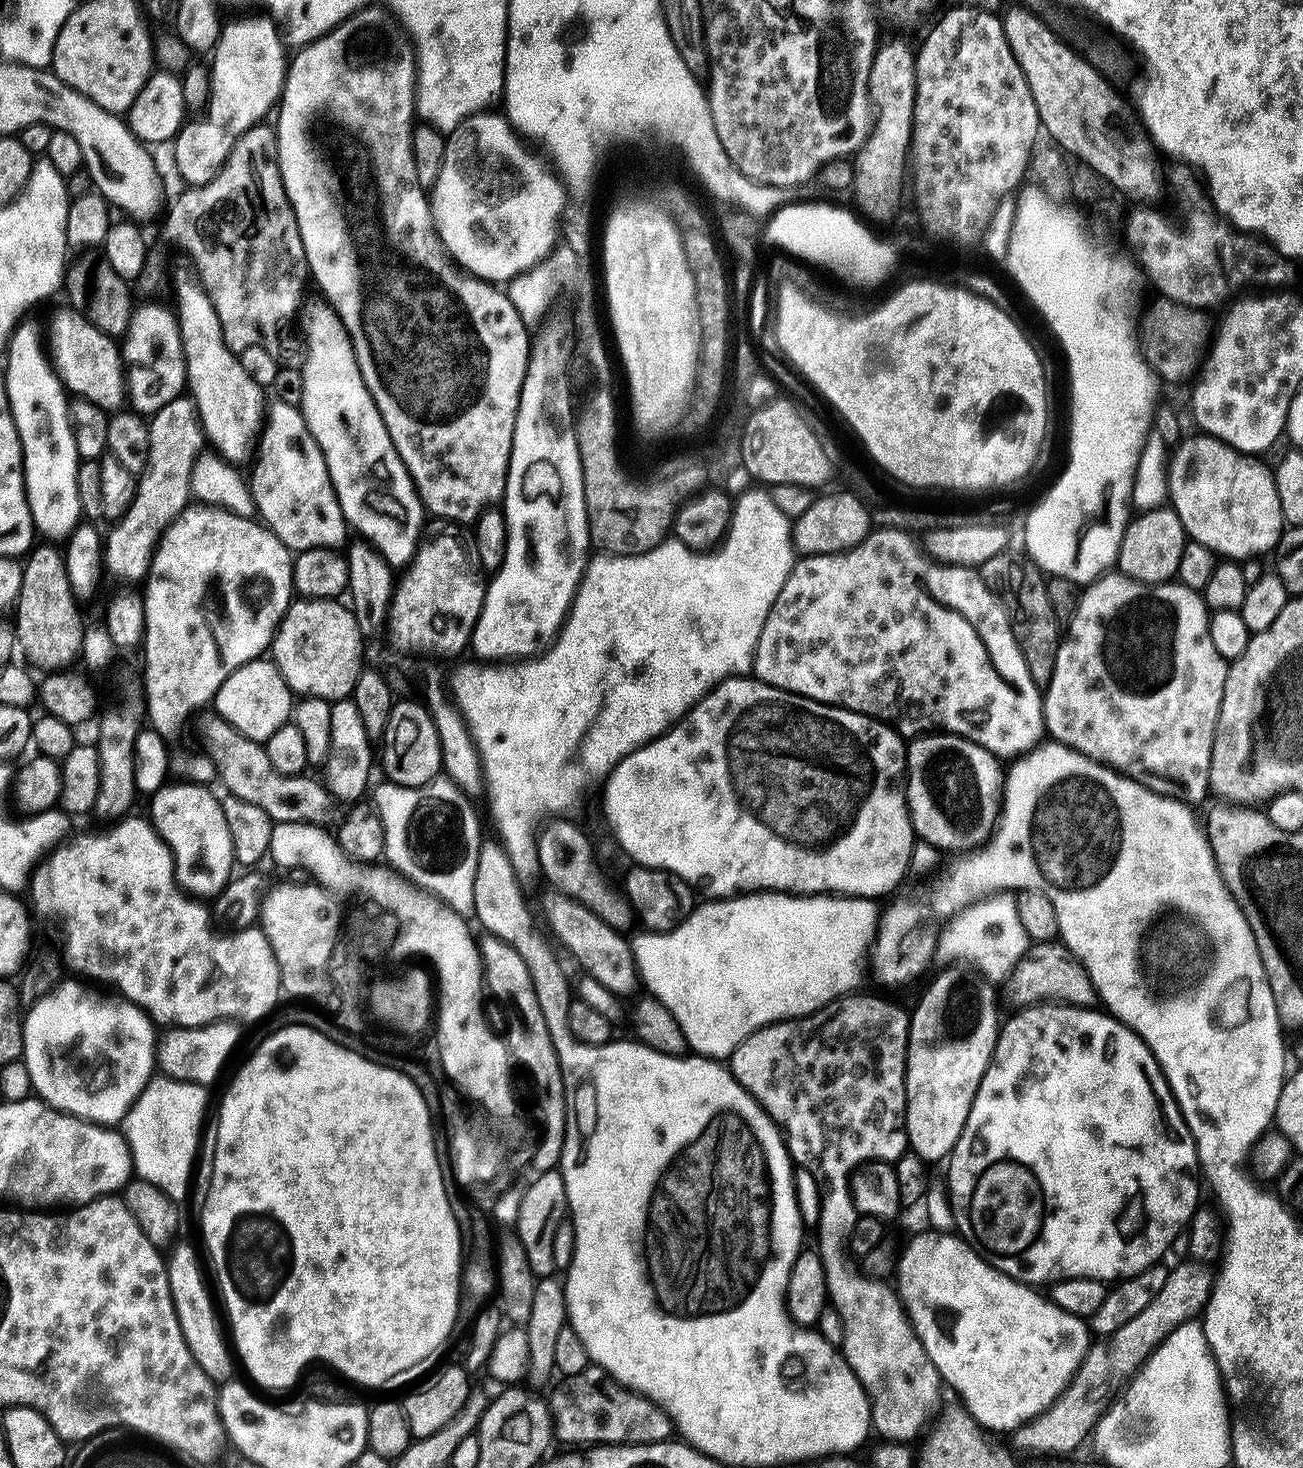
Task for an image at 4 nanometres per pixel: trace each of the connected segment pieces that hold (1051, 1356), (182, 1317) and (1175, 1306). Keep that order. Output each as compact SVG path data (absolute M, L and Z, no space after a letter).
M935 1230L929 1231L929 1236L916 1236L904 1248L904 1253L900 1256L900 1264L895 1265L894 1279L900 1283L898 1295L904 1310L912 1321L912 1328L916 1336L922 1342L930 1362L938 1370L941 1381L948 1384L954 1391L960 1395L959 1403L963 1405L966 1411L980 1424L985 1430L991 1430L993 1433L1005 1432L1011 1433L1013 1430L1025 1424L1028 1420L1035 1418L1040 1412L1047 1410L1056 1400L1059 1400L1060 1393L1064 1387L1071 1382L1072 1376L1078 1370L1078 1366L1084 1361L1084 1355L1087 1354L1090 1347L1090 1328L1081 1317L1070 1314L1066 1310L1059 1308L1057 1304L1052 1303L1045 1295L1040 1296L1035 1287L1022 1284L1019 1280L1012 1280L1005 1272L1000 1272L992 1264L988 1264L971 1248L963 1238L956 1234L941 1234Z
M188 1244L171 1245L172 1253L167 1253L168 1281L170 1294L178 1314L178 1322L182 1326L182 1334L186 1338L186 1346L190 1346L190 1354L194 1354L194 1362L202 1366L209 1380L225 1381L232 1372L234 1352L226 1339L226 1332L220 1329L220 1320L216 1317L216 1308L212 1305L212 1296L204 1285L204 1276L200 1273L200 1260L196 1252Z
M1187 1262L1180 1264L1169 1271L1166 1278L1166 1286L1162 1286L1158 1298L1138 1314L1138 1318L1130 1318L1126 1326L1122 1326L1113 1337L1116 1344L1108 1344L1112 1348L1112 1362L1122 1372L1129 1372L1135 1376L1140 1371L1141 1365L1147 1360L1149 1353L1165 1340L1178 1326L1182 1326L1188 1320L1196 1320L1204 1311L1208 1302L1208 1295L1212 1292L1214 1283L1213 1273L1207 1272L1205 1265L1200 1262Z

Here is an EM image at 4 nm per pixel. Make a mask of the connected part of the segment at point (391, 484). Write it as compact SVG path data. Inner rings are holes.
M324 306L321 312L312 312L308 316L308 361L302 364L302 371L304 421L316 440L316 445L322 450L345 521L351 527L353 524L364 535L361 537L380 553L380 557L389 566L404 563L407 565L422 543L420 531L424 528L426 509L378 414L378 406L370 390L366 390L366 382L362 382L348 333L345 332L339 316L331 307Z

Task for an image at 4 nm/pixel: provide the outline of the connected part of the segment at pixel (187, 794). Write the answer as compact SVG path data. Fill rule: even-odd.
M195 782L172 783L151 793L151 823L172 852L176 881L181 888L196 898L219 897L234 876L234 857L230 830L226 830L226 818L222 818L217 793Z

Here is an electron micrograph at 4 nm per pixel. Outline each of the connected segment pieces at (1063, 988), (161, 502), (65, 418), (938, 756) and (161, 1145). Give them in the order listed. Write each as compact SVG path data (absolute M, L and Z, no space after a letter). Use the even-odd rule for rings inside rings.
M1049 942L1031 949L1031 952L1017 964L1006 981L1008 996L1016 1006L1027 1006L1041 1002L1059 1002L1086 1008L1097 1003L1096 987L1090 982L1079 960L1067 948L1056 942Z
M191 395L175 396L162 410L151 413L148 424L150 450L148 466L139 477L136 497L126 514L111 525L104 540L104 568L120 580L143 581L152 566L152 556L181 512L189 507L192 496L192 471L206 448L200 411Z
M25 318L16 326L12 341L8 343L8 373L3 373L6 382L8 401L12 407L12 417L20 435L20 445L24 451L24 488L28 491L28 505L32 522L41 537L54 542L67 541L77 524L81 523L80 499L78 498L78 482L76 475L81 461L76 454L76 438L72 432L70 415L70 396L66 391L49 353L40 345L40 328L32 318Z
M921 734L911 741L906 748L906 795L908 798L908 814L912 818L912 831L925 844L933 844L935 848L954 852L958 848L973 849L982 844L990 836L998 822L998 815L1002 810L1002 797L1004 795L1005 769L1000 769L1001 761L985 750L981 744L967 740L965 736L951 734Z
M163 1074L153 1075L122 1121L122 1135L132 1153L135 1175L158 1186L158 1190L177 1202L183 1201L192 1180L192 1163L200 1144L200 1123L204 1120L208 1092L203 1084L191 1084Z

